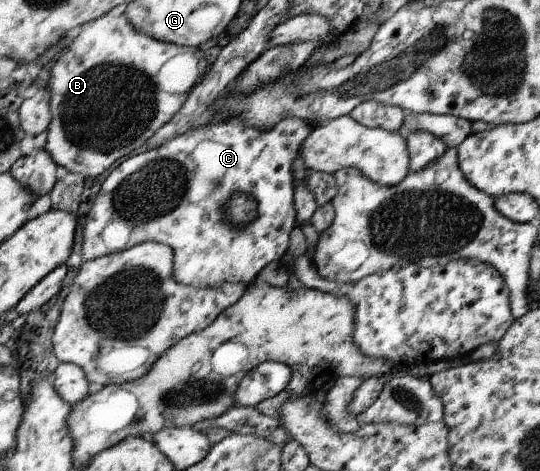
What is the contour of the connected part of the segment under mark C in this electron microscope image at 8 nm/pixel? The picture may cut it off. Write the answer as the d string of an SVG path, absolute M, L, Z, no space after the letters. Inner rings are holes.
M286 117L277 122L268 132L259 131L256 127L241 124L240 122L218 123L217 125L200 126L199 123L184 134L166 141L157 149L150 149L141 154L130 157L115 166L112 174L104 183L99 199L96 201L94 208L90 211L89 218L86 220L85 226L85 251L84 258L91 261L97 258L105 257L112 253L119 253L130 250L132 247L154 241L163 245L168 245L174 252L173 276L181 285L190 285L199 289L213 289L221 287L224 283L245 283L254 280L254 276L272 260L281 260L281 256L286 253L288 248L288 236L294 228L294 201L295 192L294 180L294 162L296 162L296 154L300 144L310 136L312 127L303 121L300 117ZM238 193L246 193L252 195L257 200L257 217L250 224L238 227L229 220L229 204L234 200L234 196Z

